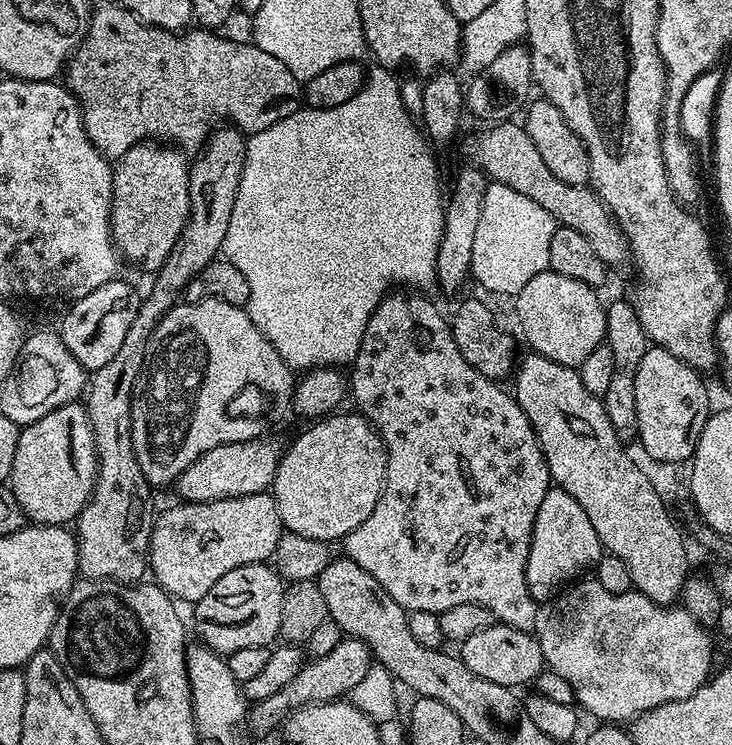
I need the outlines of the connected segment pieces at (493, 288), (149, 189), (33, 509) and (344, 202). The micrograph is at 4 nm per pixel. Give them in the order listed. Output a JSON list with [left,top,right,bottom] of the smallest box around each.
[[471,183,557,297],[112,142,189,273],[6,403,92,525],[222,66,446,370]]

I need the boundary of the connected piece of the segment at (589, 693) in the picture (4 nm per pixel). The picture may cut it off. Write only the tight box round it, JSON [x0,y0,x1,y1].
[534,578,714,722]

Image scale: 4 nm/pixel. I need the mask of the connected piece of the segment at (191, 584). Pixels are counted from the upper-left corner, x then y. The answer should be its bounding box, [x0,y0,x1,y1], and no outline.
[147,491,282,602]

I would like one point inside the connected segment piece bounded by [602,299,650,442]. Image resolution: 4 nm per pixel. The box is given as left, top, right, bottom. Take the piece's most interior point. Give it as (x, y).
(625, 335)

